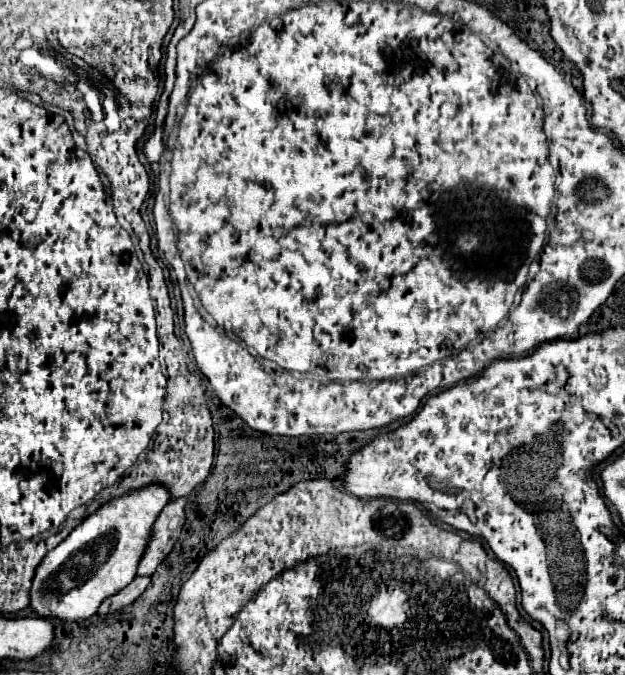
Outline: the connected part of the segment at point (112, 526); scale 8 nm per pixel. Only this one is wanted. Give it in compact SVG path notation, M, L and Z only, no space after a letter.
M150 484L142 490L128 492L106 506L102 506L98 512L90 514L82 520L80 526L72 530L72 534L62 540L54 550L50 550L42 564L36 568L34 584L30 588L30 606L36 616L42 618L58 618L62 622L78 622L88 620L94 616L102 604L104 598L114 596L114 592L120 592L124 586L128 586L136 576L138 560L142 558L142 552L150 540L150 530L162 508L168 504L168 490L162 484Z

